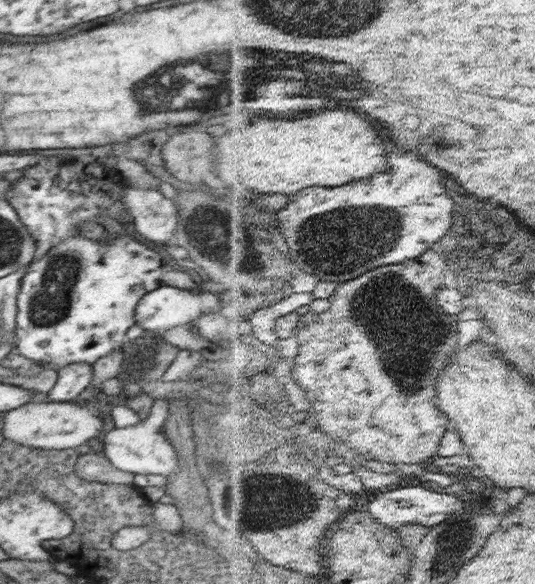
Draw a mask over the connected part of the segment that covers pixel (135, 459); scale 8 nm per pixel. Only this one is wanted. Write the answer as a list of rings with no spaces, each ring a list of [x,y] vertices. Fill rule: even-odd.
[[[163,393],[154,396],[154,402],[150,414],[145,420],[139,420],[136,425],[130,427],[113,428],[104,435],[104,455],[112,462],[114,467],[135,473],[135,475],[167,475],[176,469],[177,455],[174,446],[160,432],[164,427],[166,418],[170,412],[167,411],[169,401]]]

